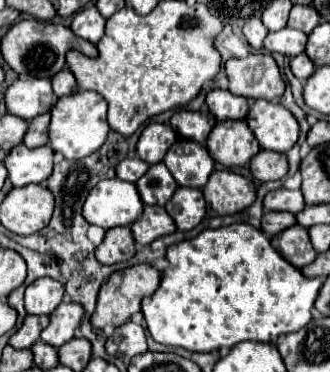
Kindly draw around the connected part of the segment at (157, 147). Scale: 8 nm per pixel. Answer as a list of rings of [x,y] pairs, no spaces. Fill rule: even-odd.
[[[152,122],[142,130],[142,136],[136,144],[136,152],[144,162],[158,164],[174,142],[176,142],[176,132],[168,124]]]

